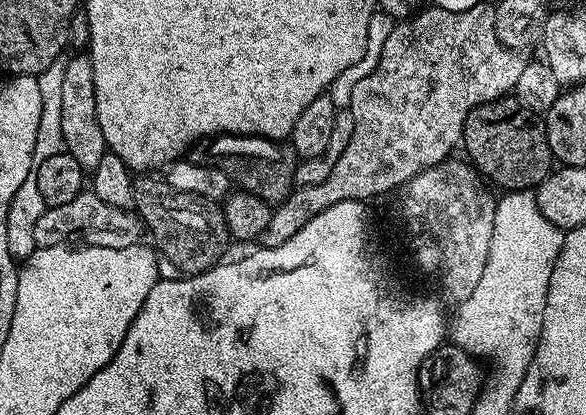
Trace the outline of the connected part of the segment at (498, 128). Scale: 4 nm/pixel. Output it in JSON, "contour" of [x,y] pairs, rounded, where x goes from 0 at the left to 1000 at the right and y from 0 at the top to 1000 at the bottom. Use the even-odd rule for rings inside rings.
{"contour":[[[857,236],[811,255],[811,265],[804,265],[804,275],[797,275],[797,294],[787,335],[790,359],[794,357],[795,371],[800,373],[799,393],[829,436],[834,431],[838,441],[850,443],[862,463],[899,463],[915,455],[916,446],[925,443],[947,405],[925,282],[918,272],[908,270],[906,263],[896,260],[879,236]]]}

